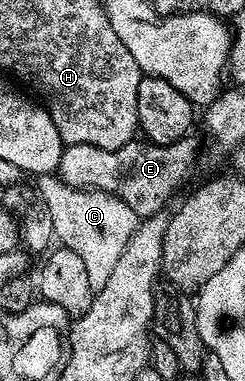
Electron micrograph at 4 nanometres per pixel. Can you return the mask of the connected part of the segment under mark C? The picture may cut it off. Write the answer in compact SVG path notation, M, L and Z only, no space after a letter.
M52 174L39 177L35 183L35 191L50 214L53 237L82 258L92 285L105 284L118 258L122 258L122 250L126 250L130 234L134 234L138 223L136 212L109 192L72 188Z

